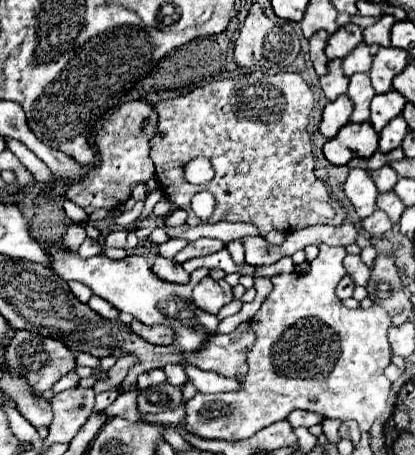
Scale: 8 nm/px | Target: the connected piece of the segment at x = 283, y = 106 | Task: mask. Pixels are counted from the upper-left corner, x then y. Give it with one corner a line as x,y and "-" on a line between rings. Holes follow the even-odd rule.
251,72
233,80
211,82
175,100
163,100
155,106
155,110
159,114
157,136
151,140
151,160
157,168
155,178
165,198
177,208
187,210
189,226
201,224
201,220
191,210
191,198
201,190
209,190
217,200
215,212
209,218
211,224
219,220
249,222
257,226
259,236
267,236
271,230
293,232
313,224
343,224
345,212
341,204
331,198
327,186
313,174
311,140
307,136
309,114
313,110
313,92
301,74
279,72
269,76
263,72
-
197,156
207,158
215,170
213,180
199,186
189,184
183,178
185,166
-
325,208
331,208
335,214
327,214

